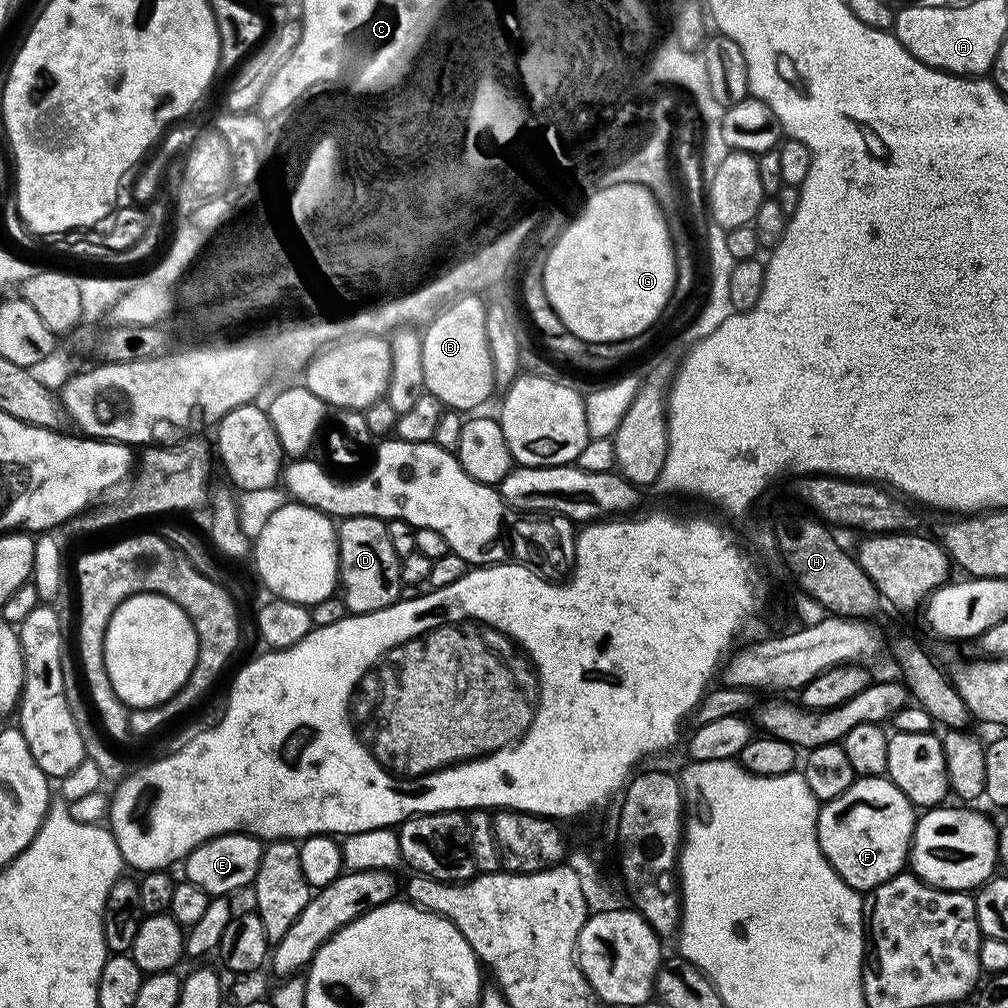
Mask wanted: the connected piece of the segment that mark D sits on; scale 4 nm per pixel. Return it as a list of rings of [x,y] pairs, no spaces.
[[[349,516],[337,525],[340,594],[353,615],[372,613],[401,597],[400,557],[390,543],[387,523],[376,516]]]

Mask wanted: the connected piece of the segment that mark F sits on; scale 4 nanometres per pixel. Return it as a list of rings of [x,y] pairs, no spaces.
[[[887,775],[861,776],[840,798],[820,804],[816,833],[832,869],[850,887],[868,894],[905,871],[917,819],[917,809]]]

